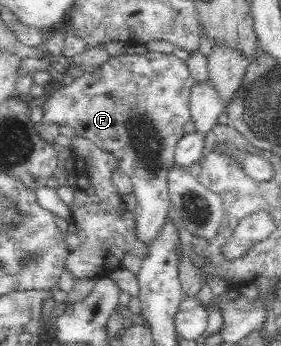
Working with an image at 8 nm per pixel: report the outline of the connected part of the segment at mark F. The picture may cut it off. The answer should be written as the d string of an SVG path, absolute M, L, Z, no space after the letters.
M145 51L134 55L110 56L107 61L95 66L91 73L85 72L74 82L62 83L59 90L45 95L41 107L41 121L56 126L69 125L76 135L89 138L97 147L110 153L118 162L119 173L131 179L136 199L134 214L138 223L138 235L147 242L167 217L169 198L167 198L169 171L175 167L174 151L177 142L184 135L183 125L190 120L190 95L193 80L185 60L173 53Z

